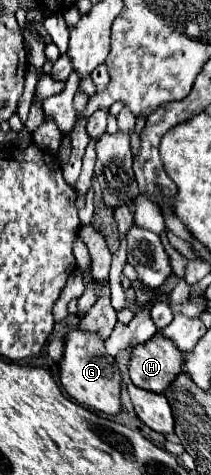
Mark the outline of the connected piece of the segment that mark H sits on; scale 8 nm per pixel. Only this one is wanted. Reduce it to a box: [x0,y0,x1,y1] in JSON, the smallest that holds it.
[129,334,183,392]

